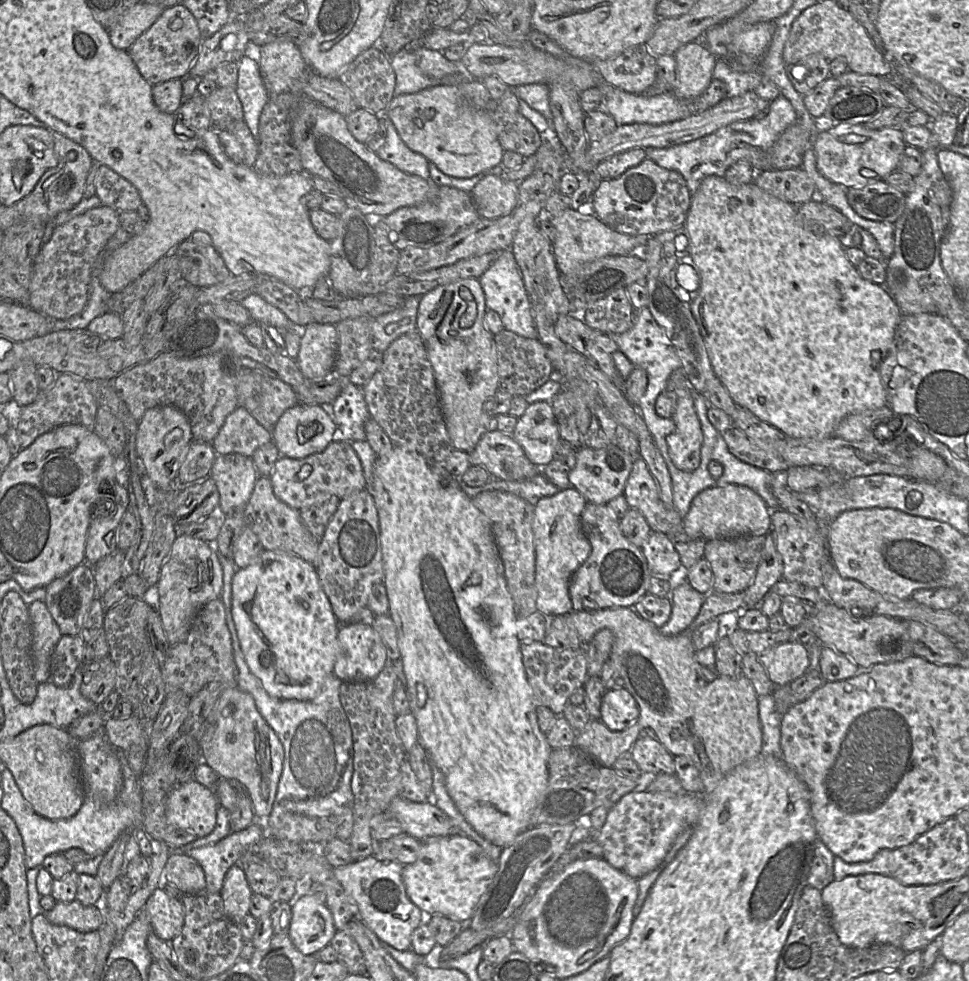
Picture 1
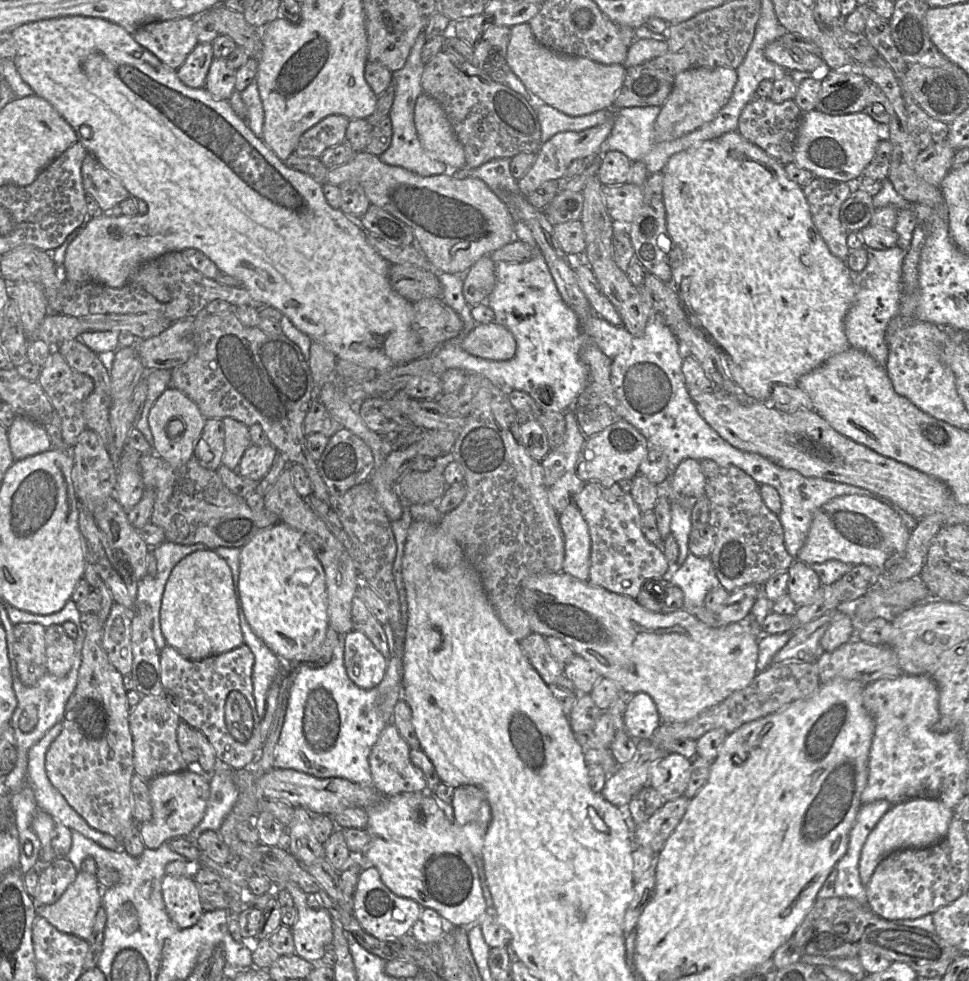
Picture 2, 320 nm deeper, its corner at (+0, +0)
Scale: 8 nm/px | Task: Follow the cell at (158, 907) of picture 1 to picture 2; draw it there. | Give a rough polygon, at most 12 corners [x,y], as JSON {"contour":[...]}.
{"contour":[[165,875],[171,921],[194,926],[204,912],[194,878]]}

